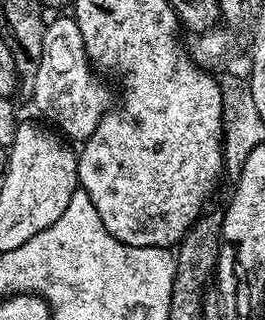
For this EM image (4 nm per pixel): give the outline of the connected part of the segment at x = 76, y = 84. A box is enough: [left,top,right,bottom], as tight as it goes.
[29,18,112,141]

